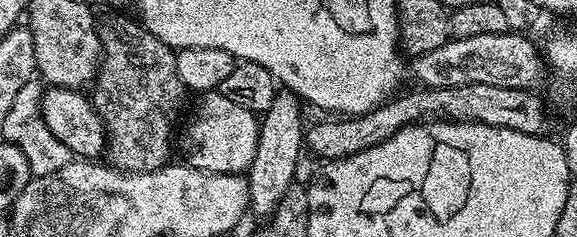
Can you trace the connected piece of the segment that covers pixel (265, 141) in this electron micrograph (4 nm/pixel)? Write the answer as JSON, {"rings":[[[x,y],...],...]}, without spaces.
{"rings":[[[275,92],[272,103],[261,114],[258,127],[258,142],[255,155],[248,168],[250,182],[251,214],[268,219],[284,199],[284,195],[295,184],[294,172],[298,169],[298,156],[304,153],[304,124],[302,125],[303,102],[292,92]]]}

